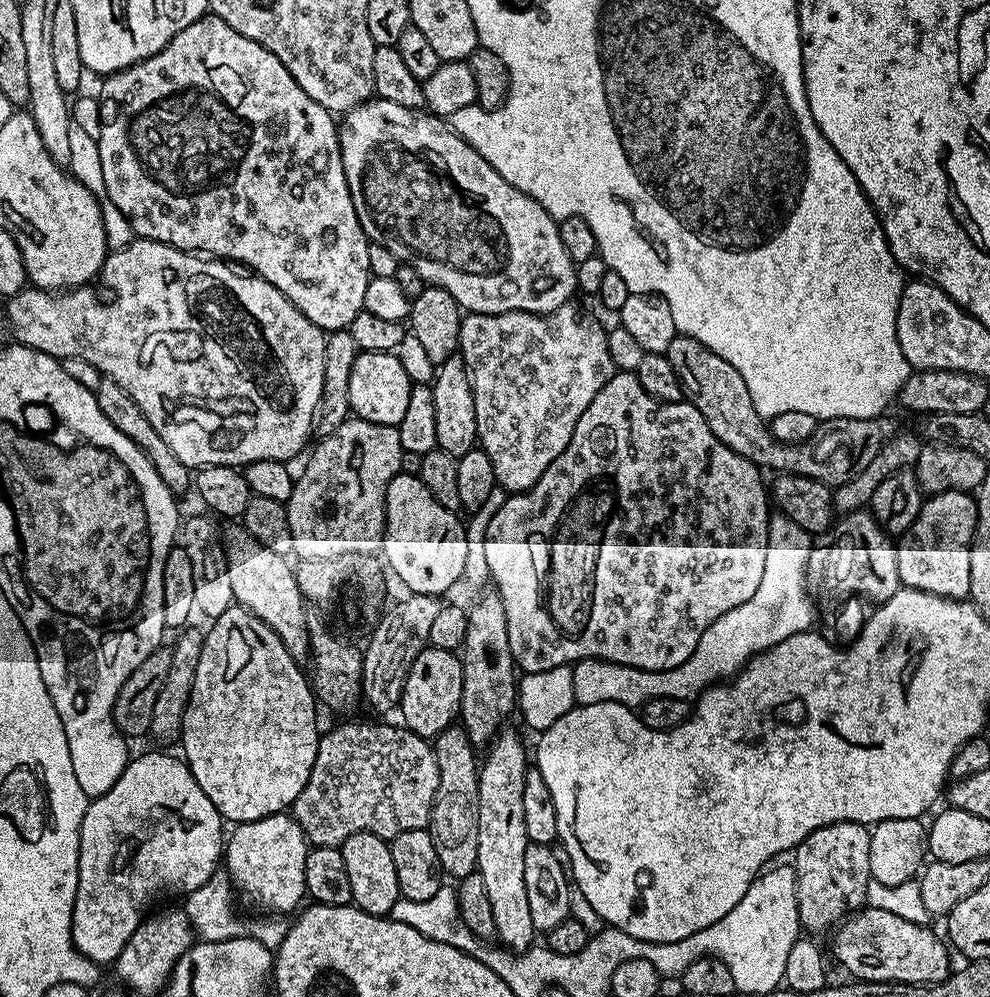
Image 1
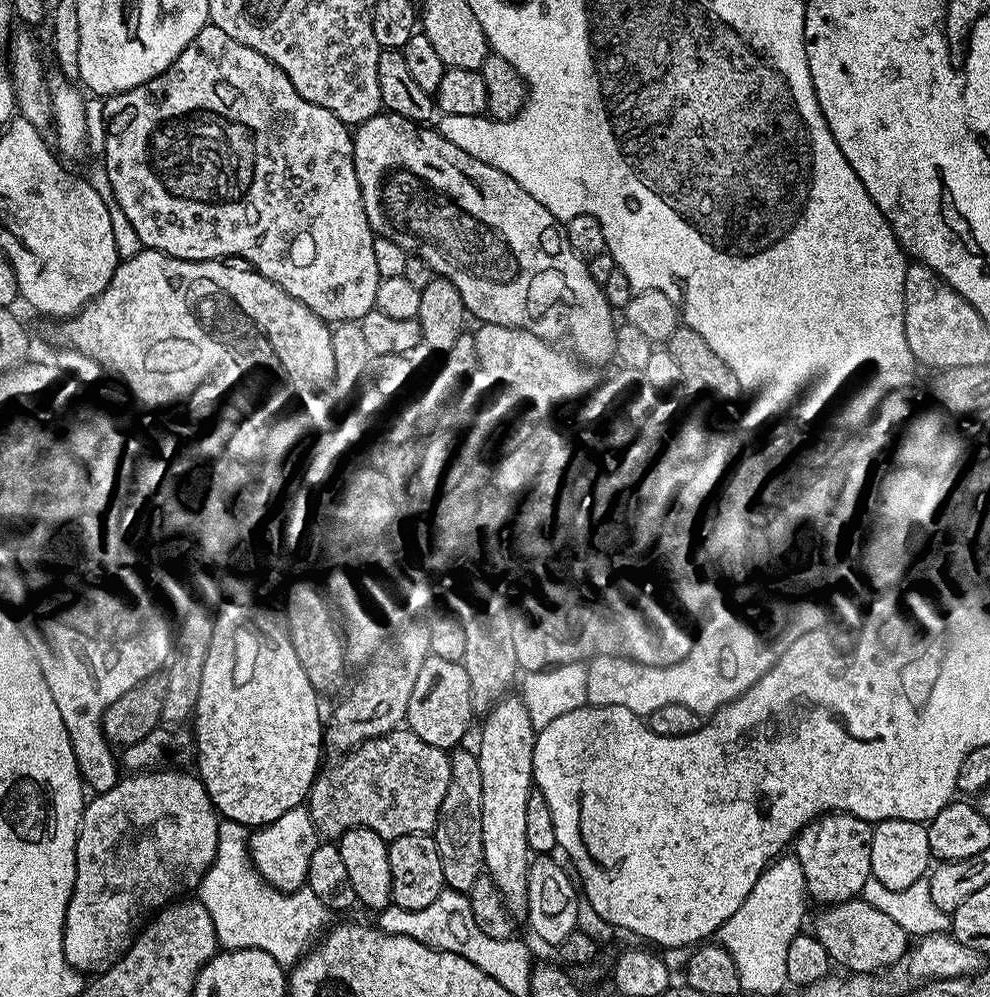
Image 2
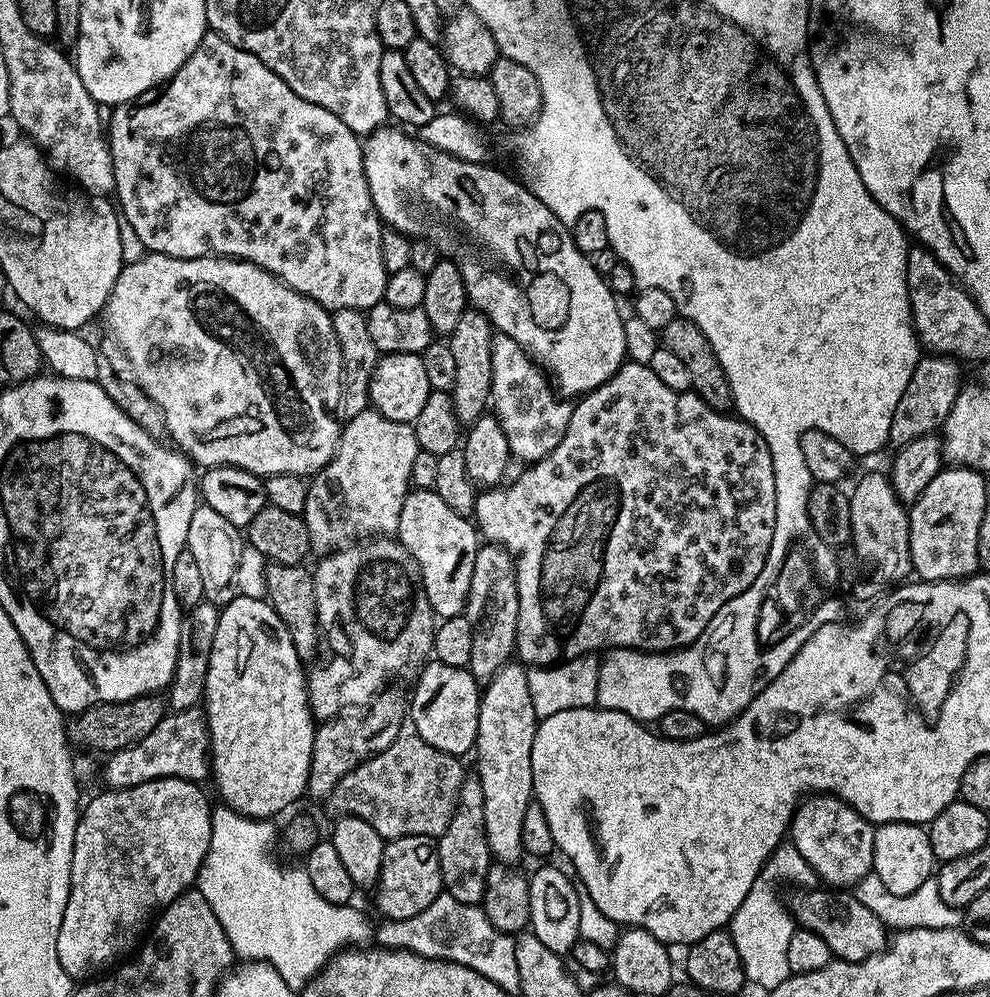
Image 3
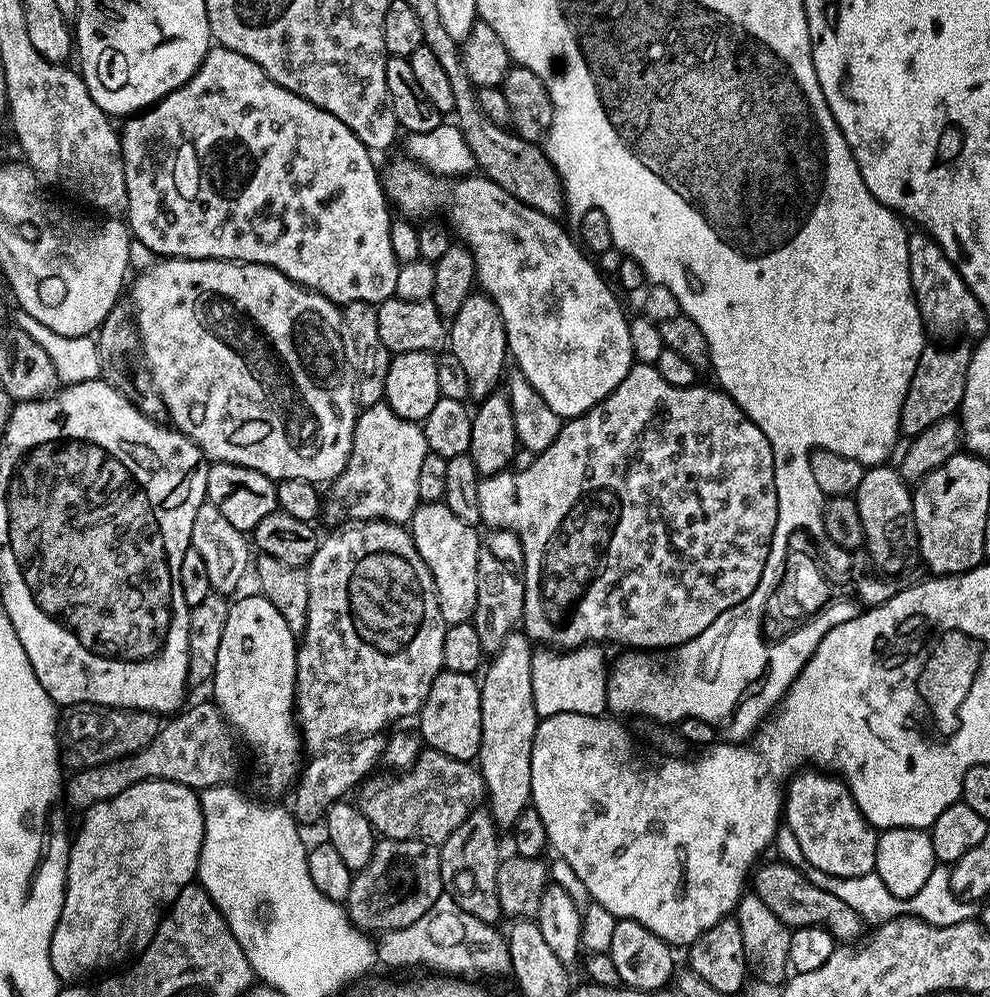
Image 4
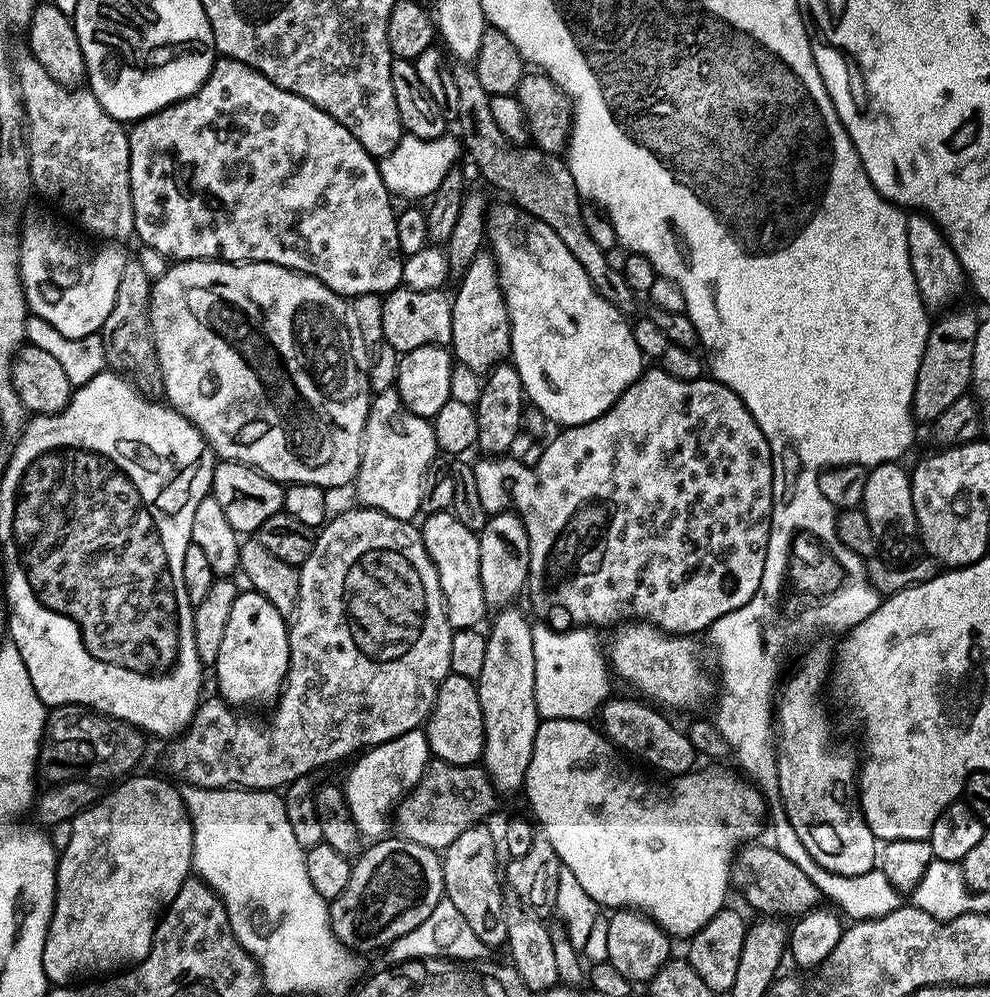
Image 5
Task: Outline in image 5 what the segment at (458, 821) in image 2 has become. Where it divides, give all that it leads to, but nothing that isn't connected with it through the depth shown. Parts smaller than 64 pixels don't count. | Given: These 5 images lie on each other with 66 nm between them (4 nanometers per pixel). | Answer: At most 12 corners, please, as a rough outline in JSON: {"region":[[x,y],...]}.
{"region":[[472,824],[442,852],[444,894],[489,949],[507,945],[498,840]]}

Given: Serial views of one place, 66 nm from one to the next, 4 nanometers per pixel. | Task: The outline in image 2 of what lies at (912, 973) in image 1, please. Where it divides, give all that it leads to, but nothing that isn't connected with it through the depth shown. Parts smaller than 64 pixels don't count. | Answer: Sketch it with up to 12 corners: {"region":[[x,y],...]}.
{"region":[[863,898],[820,910],[811,931],[849,973],[883,973],[908,933]]}

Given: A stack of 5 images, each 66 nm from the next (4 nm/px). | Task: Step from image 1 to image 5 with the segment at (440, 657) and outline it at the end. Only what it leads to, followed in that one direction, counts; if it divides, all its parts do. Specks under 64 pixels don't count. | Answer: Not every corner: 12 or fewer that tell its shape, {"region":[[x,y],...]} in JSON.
{"region":[[449,674],[426,725],[428,751],[448,764],[484,754],[476,684]]}

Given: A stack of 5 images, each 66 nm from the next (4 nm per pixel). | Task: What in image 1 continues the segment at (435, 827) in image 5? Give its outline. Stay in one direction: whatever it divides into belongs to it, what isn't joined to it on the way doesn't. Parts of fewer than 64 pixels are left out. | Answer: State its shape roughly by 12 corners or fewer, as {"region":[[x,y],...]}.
{"region":[[340,724],[290,815],[309,845],[432,819],[435,747]]}

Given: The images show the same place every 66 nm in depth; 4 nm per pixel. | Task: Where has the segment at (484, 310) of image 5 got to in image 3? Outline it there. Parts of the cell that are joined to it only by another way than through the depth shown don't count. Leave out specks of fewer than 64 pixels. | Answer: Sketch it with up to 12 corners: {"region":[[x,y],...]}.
{"region":[[486,314],[458,318],[452,405],[461,425],[489,411],[492,337]]}

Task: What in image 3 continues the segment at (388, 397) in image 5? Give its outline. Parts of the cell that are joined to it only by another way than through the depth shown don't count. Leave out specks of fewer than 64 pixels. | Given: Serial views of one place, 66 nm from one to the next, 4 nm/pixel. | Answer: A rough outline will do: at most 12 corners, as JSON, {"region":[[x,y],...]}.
{"region":[[375,410],[343,425],[302,515],[313,553],[395,534],[420,452]]}

